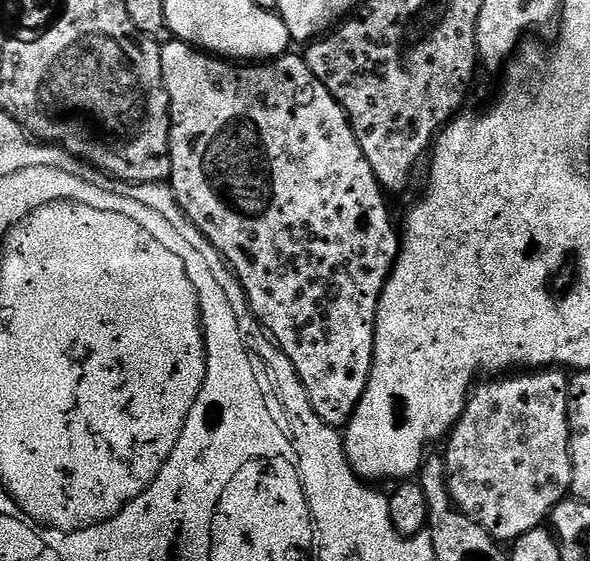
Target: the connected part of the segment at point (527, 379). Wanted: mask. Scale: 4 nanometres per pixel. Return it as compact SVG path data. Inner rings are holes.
M536 368L531 372L481 381L473 389L452 433L447 435L448 451L443 451L442 457L448 469L448 491L452 501L458 510L470 516L470 520L482 523L501 544L515 543L526 532L541 529L553 507L564 501L572 489L569 381L569 375L560 368Z

